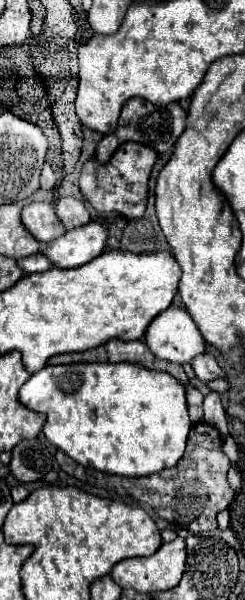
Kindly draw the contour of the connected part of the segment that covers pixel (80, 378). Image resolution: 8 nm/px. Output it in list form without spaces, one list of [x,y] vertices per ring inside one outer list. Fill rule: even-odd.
[[[135,363],[47,365],[23,383],[19,401],[31,411],[47,415],[43,427],[47,441],[67,453],[73,461],[103,473],[125,477],[147,477],[165,467],[175,467],[183,457],[191,429],[185,387],[165,371],[147,371]]]

